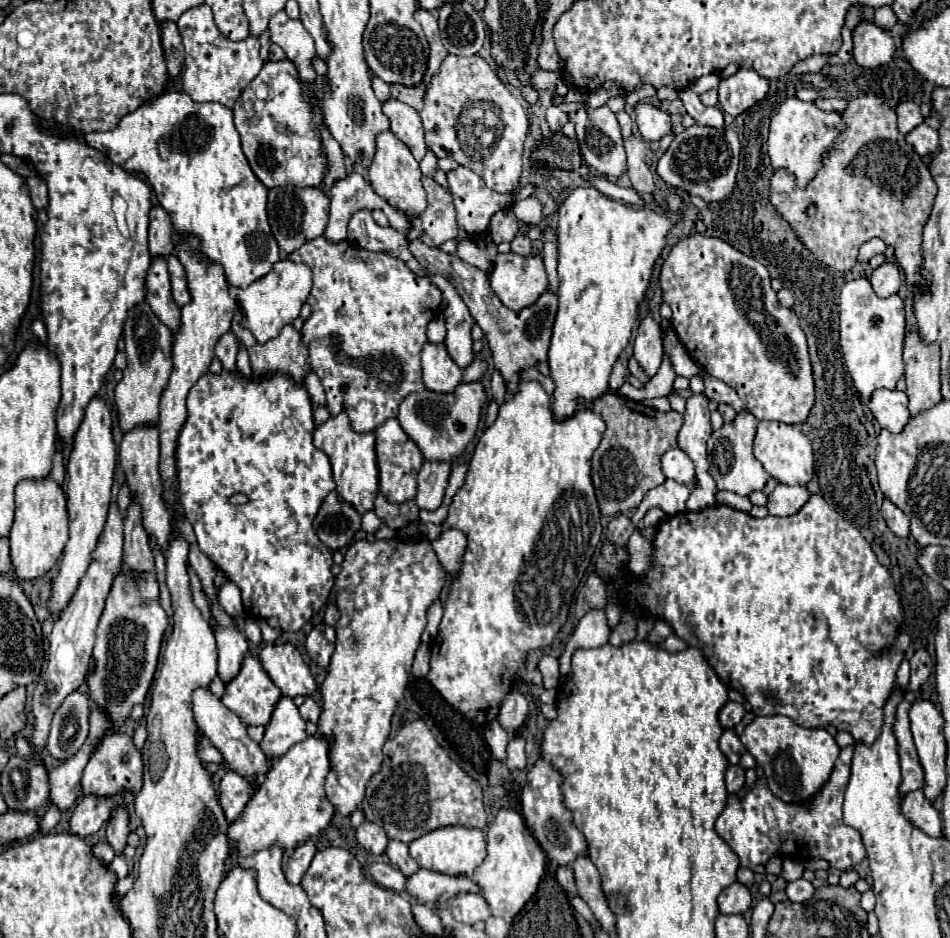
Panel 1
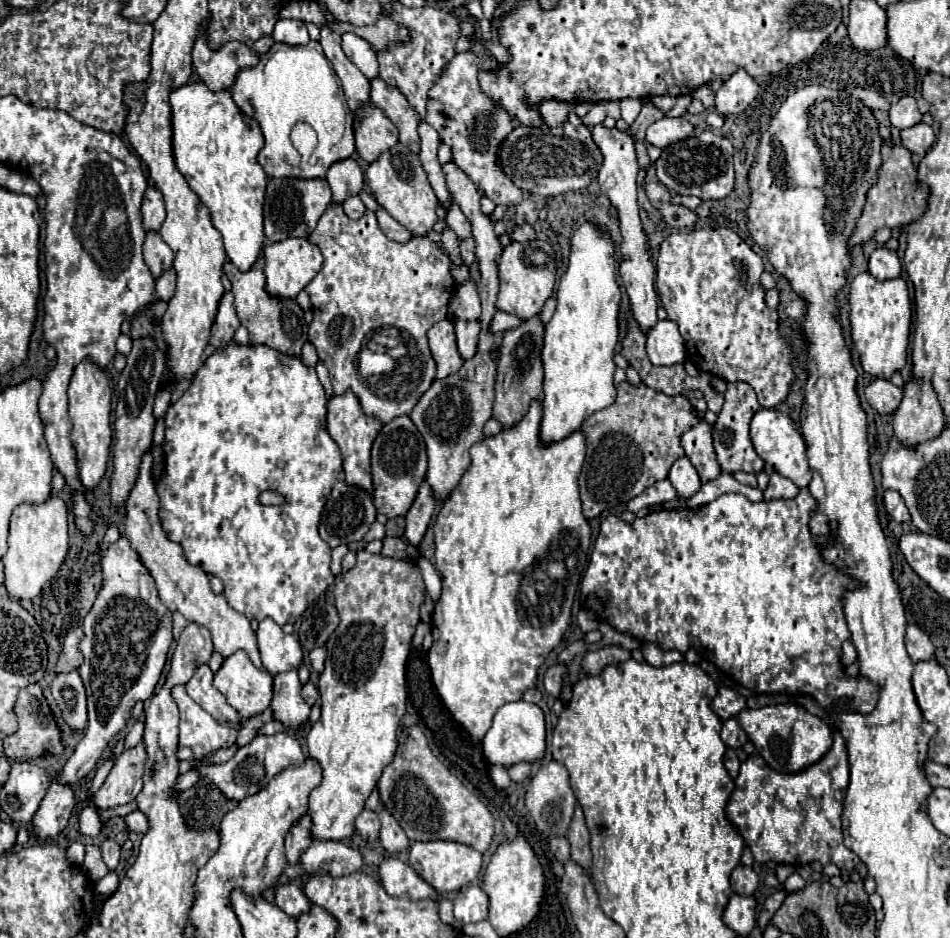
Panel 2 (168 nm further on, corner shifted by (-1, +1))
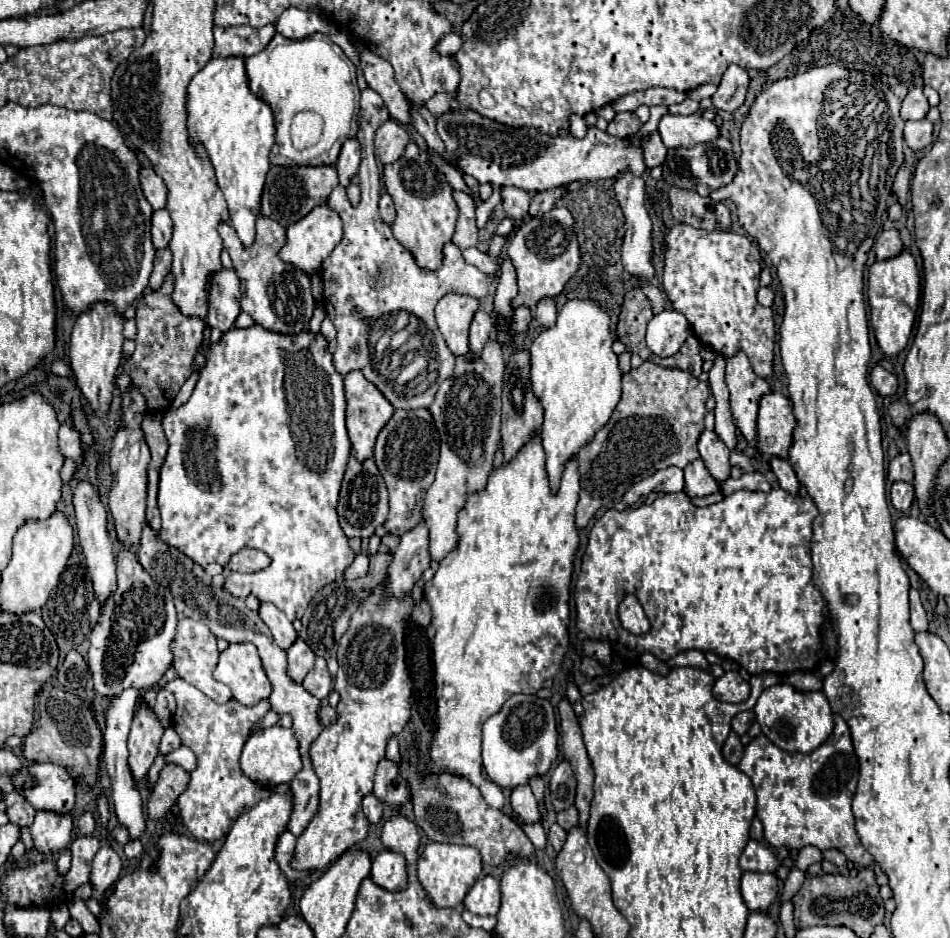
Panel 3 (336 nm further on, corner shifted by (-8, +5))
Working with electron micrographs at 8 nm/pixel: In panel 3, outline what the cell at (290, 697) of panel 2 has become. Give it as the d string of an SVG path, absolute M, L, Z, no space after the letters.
M299 638L289 650L287 650L287 668L289 676L295 682L303 682L303 676L313 668L315 654L309 650L309 646Z

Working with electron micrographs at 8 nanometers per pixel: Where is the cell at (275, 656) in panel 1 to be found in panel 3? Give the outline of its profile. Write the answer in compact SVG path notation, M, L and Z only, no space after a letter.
M267 602L261 604L259 616L261 616L261 620L269 626L275 644L277 644L279 648L283 648L283 650L291 648L291 644L297 640L297 632L295 632L295 628L293 628L291 620L289 620L279 608L275 608L273 604L267 604Z

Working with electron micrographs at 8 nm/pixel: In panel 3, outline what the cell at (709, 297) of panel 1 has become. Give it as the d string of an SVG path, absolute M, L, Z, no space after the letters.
M675 224L665 234L665 274L663 274L663 290L671 300L673 310L681 312L691 328L695 338L711 350L723 354L725 358L735 356L735 352L743 350L749 356L749 362L757 376L769 378L773 374L773 358L775 358L775 320L773 310L765 308L757 302L759 290L759 274L761 274L761 252L753 240L737 232L707 232L697 230L687 224Z

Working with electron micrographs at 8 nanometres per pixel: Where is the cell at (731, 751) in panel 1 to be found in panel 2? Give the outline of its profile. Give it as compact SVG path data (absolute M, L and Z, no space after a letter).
M734 716L734 718L728 718L728 720L724 722L724 726L722 726L722 742L724 742L726 746L730 746L730 748L740 748L746 740L748 740L748 738L746 738L744 730L740 728L738 718L736 718L736 716Z

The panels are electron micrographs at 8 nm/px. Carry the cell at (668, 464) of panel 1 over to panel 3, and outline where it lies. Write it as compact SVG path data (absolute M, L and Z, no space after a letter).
M701 458L691 462L683 472L685 472L685 492L689 496L709 496L719 490L717 480L707 472Z

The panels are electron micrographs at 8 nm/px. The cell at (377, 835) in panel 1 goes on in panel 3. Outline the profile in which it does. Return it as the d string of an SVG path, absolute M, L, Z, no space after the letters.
M367 794L363 798L363 812L365 812L365 816L367 816L367 820L371 824L381 822L381 818L383 818L383 806L381 806L381 802L373 794Z

